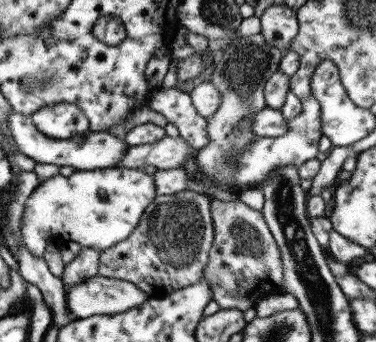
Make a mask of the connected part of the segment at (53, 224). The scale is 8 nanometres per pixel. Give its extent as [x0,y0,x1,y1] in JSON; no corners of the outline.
[20,166,156,257]

